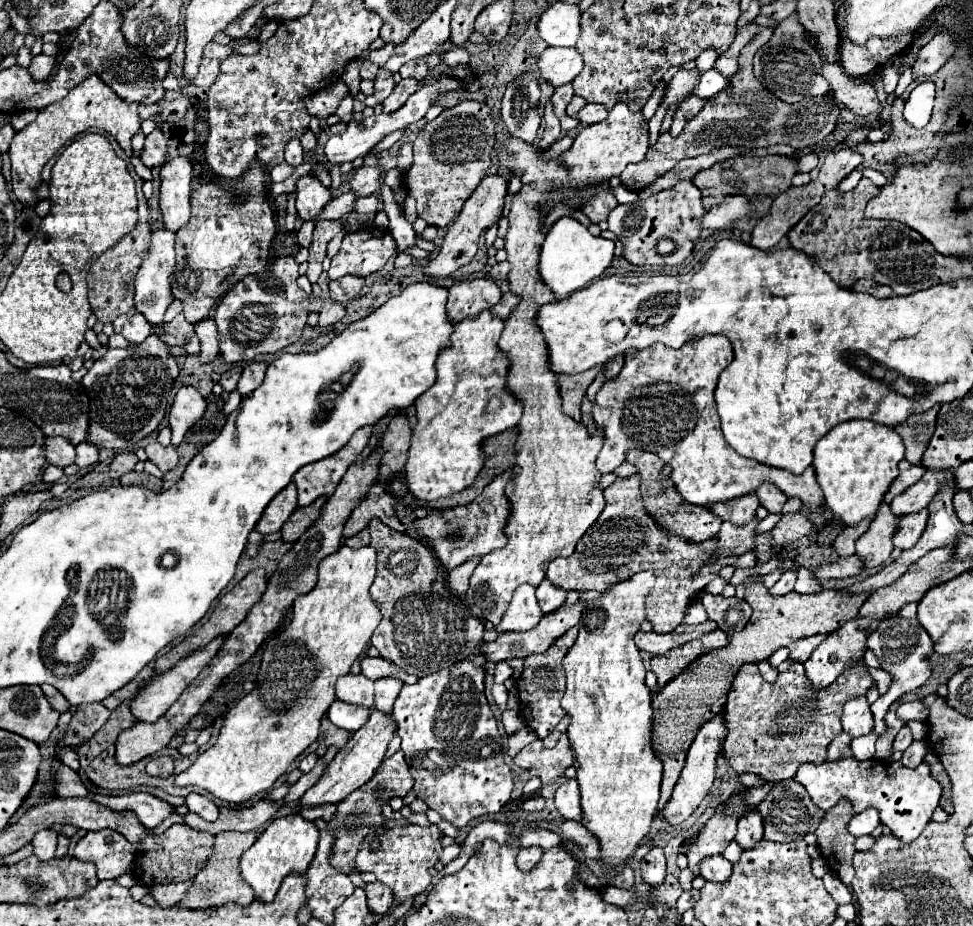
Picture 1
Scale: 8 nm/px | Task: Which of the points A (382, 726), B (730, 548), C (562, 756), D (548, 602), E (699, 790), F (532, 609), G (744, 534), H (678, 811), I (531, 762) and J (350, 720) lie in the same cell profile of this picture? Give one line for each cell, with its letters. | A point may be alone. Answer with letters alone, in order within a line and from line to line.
A
B G
C I
D
E H
F
J

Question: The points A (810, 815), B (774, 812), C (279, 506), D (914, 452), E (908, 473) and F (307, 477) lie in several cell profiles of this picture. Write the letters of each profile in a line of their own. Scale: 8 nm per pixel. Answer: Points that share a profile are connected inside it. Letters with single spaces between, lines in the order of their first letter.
A B
C
D
E
F

